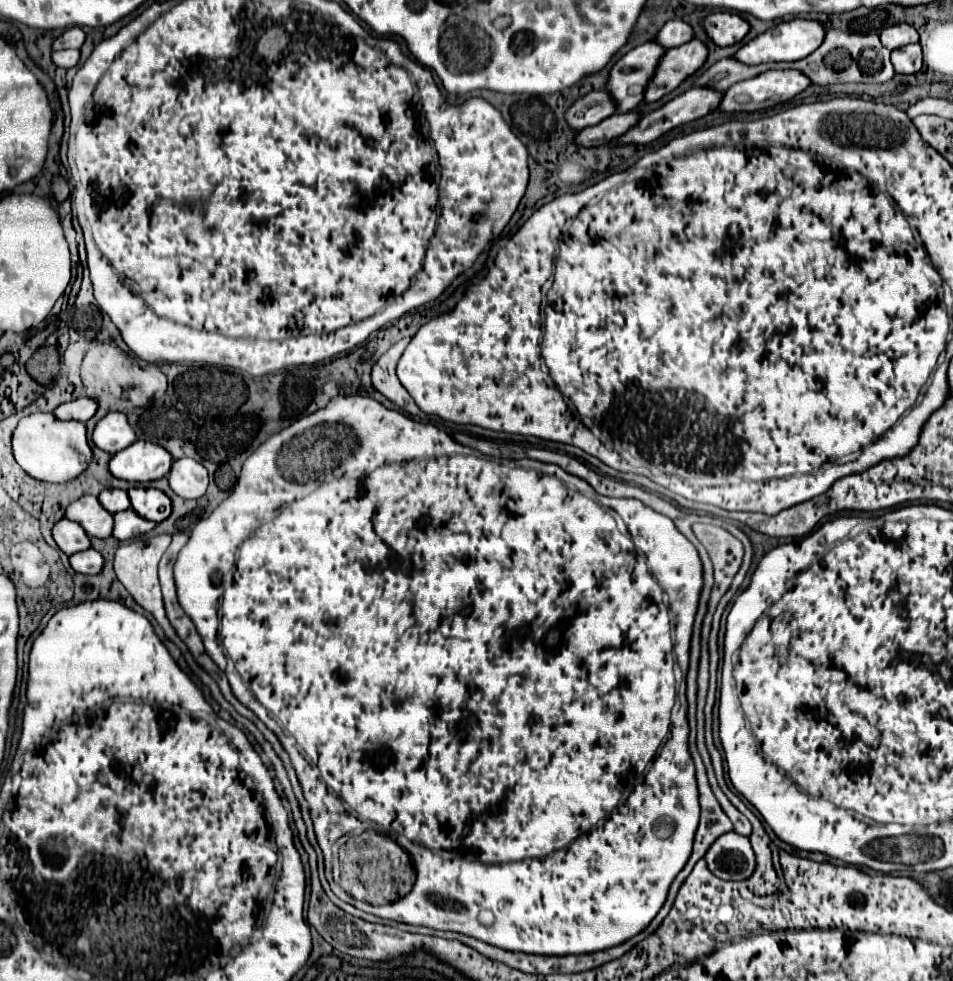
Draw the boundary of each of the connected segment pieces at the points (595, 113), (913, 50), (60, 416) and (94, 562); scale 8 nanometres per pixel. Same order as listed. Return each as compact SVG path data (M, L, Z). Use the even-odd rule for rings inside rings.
M587 92L585 96L577 98L565 112L565 120L569 124L569 128L581 130L585 126L597 124L601 120L605 120L609 114L615 112L615 104L611 100L609 94L605 92Z
M911 44L905 48L897 48L891 52L891 64L895 68L895 72L899 74L915 74L921 70L921 62L923 62L923 54L921 54L921 46L919 44Z
M77 398L73 402L65 402L53 410L57 420L81 420L87 422L97 412L97 402L91 398Z
M93 548L71 554L69 562L71 562L73 570L81 572L81 574L99 574L101 568L103 568L103 556Z

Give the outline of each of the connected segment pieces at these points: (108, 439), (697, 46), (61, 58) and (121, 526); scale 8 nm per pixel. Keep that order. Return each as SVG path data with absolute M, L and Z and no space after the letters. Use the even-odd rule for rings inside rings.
M109 412L97 422L91 434L91 440L103 452L115 454L117 450L123 450L129 444L133 444L137 438L135 438L133 428L129 428L129 422L125 420L125 414Z
M699 40L685 42L677 48L669 48L655 68L653 78L645 88L645 102L655 102L675 90L687 76L703 66L707 58L707 48Z
M59 50L59 52L53 52L51 60L59 68L73 68L79 62L79 50Z
M131 508L125 512L117 512L115 514L115 528L113 528L113 536L117 540L133 540L141 534L147 534L149 530L153 530L155 524L137 516L137 512L133 512Z

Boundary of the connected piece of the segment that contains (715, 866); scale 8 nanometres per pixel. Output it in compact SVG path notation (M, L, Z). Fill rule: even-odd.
M727 832L705 854L709 870L721 880L747 880L755 870L755 852L747 836Z

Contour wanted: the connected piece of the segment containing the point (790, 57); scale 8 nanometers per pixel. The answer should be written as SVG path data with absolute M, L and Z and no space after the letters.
M789 20L789 22L781 22L773 28L769 28L767 32L755 36L753 40L749 40L747 44L743 44L733 58L743 62L743 64L763 64L763 62L793 62L793 60L801 60L805 56L809 56L811 52L815 52L815 48L821 46L821 40L825 38L825 28L821 22L815 20Z

